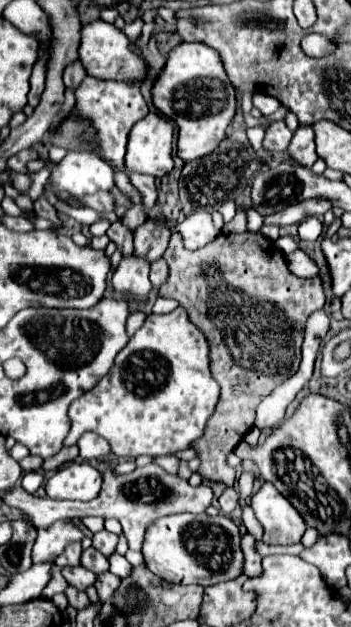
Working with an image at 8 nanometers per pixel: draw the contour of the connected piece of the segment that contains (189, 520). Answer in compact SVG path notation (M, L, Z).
M178 513L162 517L150 525L150 531L146 531L142 555L146 567L168 583L210 587L242 575L244 553L240 549L240 539L240 529L224 515L210 517L206 513Z

